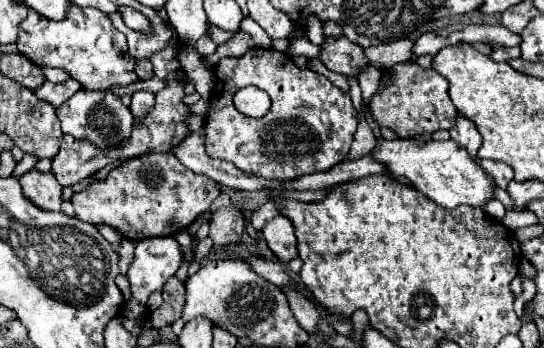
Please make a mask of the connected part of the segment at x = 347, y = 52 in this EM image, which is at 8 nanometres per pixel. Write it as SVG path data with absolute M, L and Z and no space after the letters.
M346 36L342 38L326 38L326 42L322 44L322 64L332 70L338 72L346 78L358 78L360 70L366 68L368 60L364 56L364 50L358 44L352 44Z

